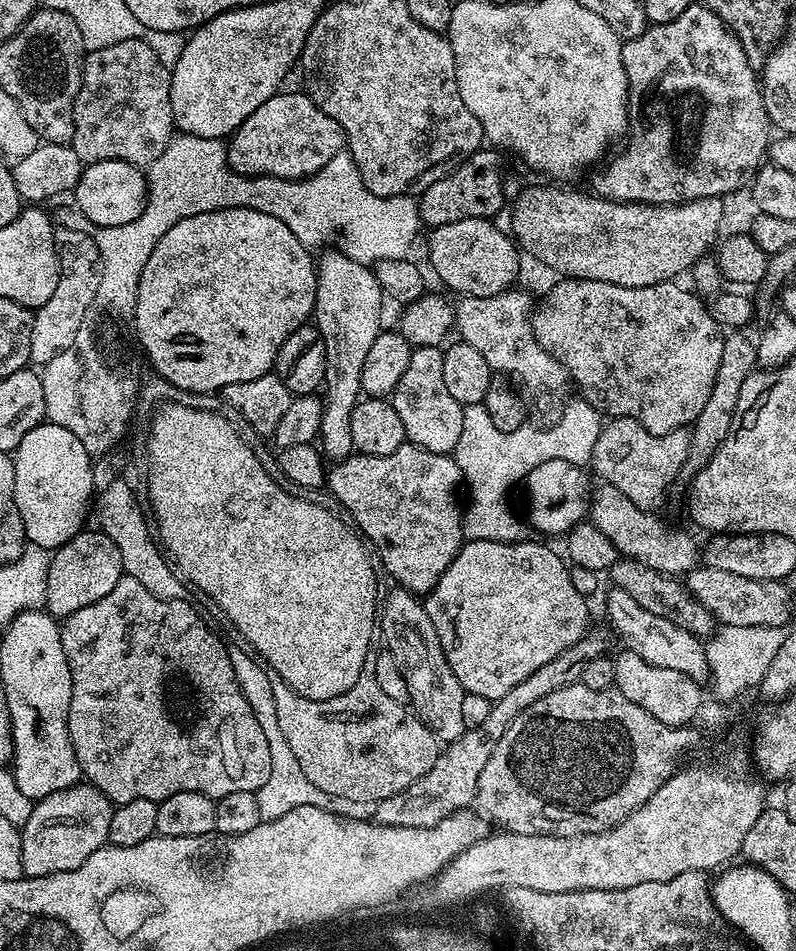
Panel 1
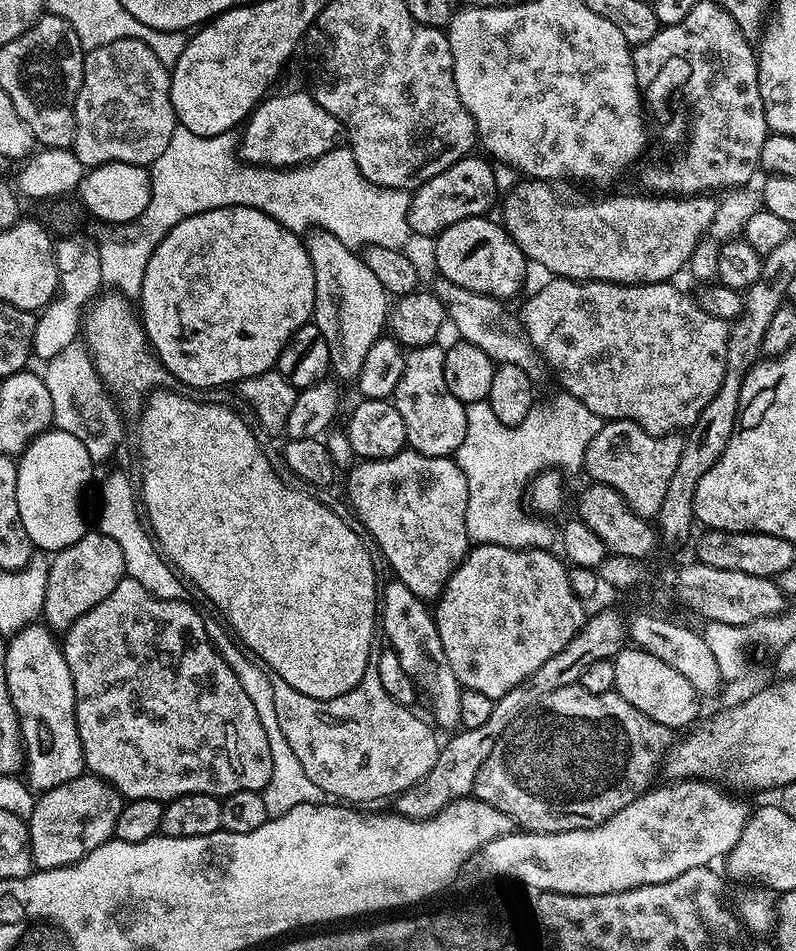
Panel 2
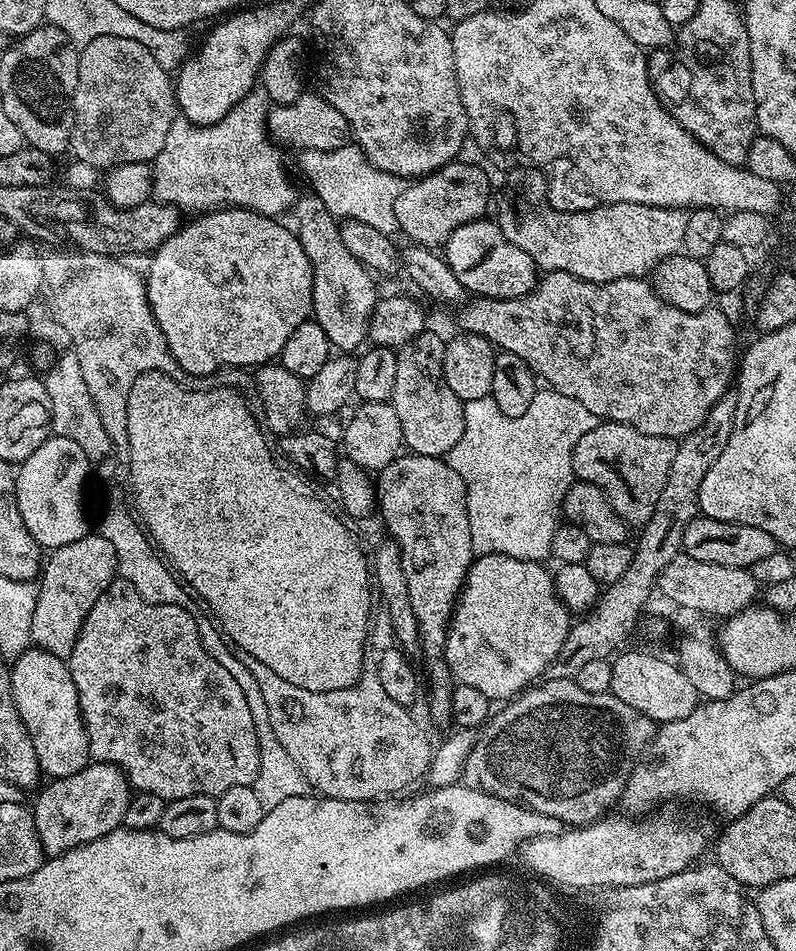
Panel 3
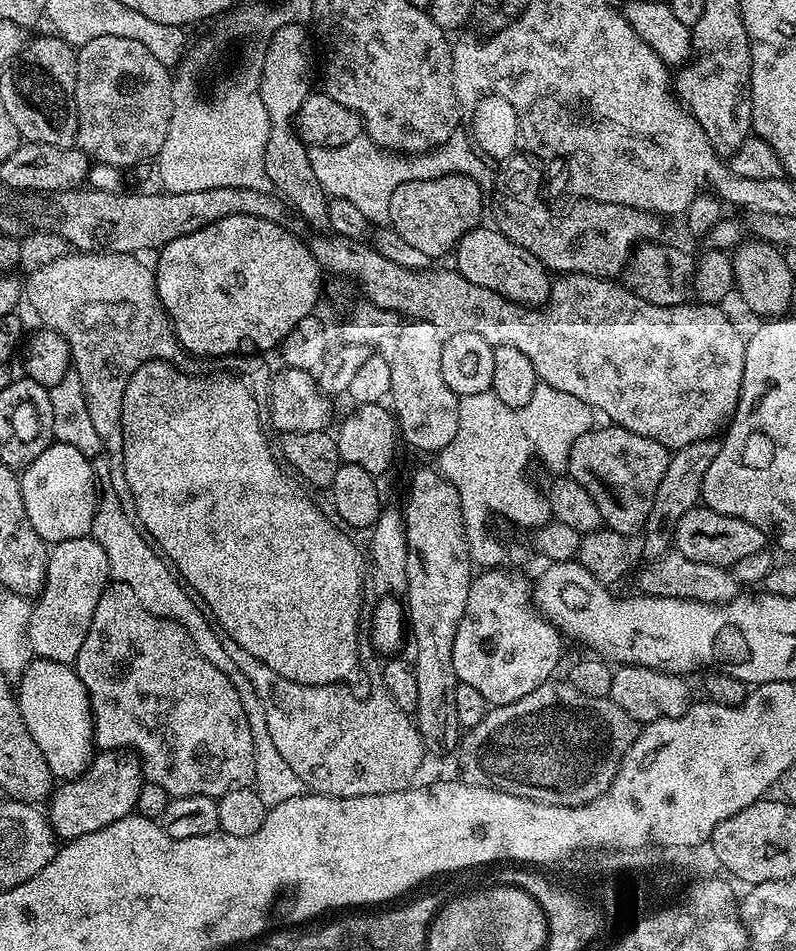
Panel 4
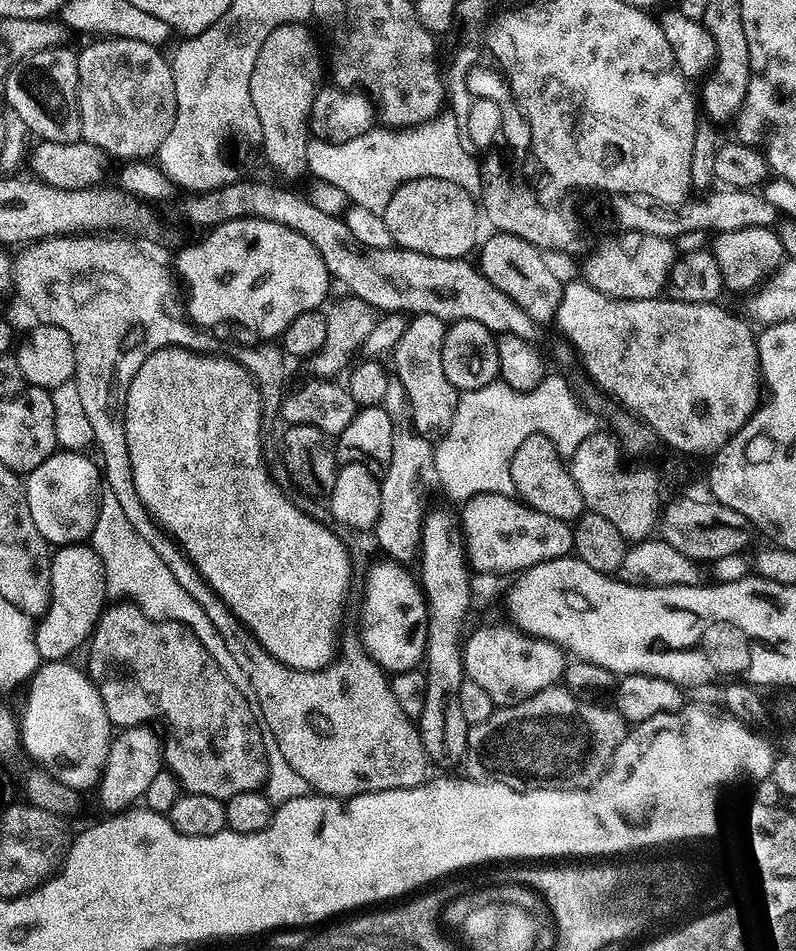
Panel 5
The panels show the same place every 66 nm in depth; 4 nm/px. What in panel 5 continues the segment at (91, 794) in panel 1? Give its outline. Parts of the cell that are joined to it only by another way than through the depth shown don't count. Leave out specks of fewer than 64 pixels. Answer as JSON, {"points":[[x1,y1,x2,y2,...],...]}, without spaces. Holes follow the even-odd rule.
{"points":[[149,727,125,728,117,731,112,737,112,744,106,754,104,768,100,771,98,783,94,791,100,799,100,804,108,814,123,812,125,808,133,807,143,801,146,786,150,786,157,774,162,771,162,748,159,737,151,733]]}

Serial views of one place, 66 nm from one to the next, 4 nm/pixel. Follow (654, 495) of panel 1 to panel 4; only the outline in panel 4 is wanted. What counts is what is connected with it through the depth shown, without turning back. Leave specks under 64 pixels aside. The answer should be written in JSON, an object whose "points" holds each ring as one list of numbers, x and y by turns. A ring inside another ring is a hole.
{"points":[[607,426,608,428,593,427,591,432,582,434,582,438,578,438,578,442,574,442,574,446,570,450,570,458,568,459,567,471,570,473,571,479,578,482,578,486,582,486,582,490,586,490,586,494,590,494,590,498,594,498,594,502,600,511,600,519,607,527,613,528,618,534,632,538,636,532,639,533,643,529,644,524,650,518,650,509,654,507,654,494,658,494,658,482,662,482,662,478,666,474,666,466,668,465,668,457,670,450,666,446,662,446,662,442,654,442,654,438,646,438,642,434,634,434,625,428,617,428,615,426]]}

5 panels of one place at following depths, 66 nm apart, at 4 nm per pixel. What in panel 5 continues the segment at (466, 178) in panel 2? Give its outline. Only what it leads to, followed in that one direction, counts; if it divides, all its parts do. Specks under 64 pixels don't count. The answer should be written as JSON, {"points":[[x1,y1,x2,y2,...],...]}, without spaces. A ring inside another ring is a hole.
{"points":[[418,178,398,186,386,202,382,213,386,227,390,230,390,238,393,245,402,248,407,252,417,252,418,254,430,254,434,258,446,258,447,260,458,260,467,257,468,251,475,249,478,244,476,231,482,225,482,216,478,211,478,200,468,193,465,185,449,178]]}

